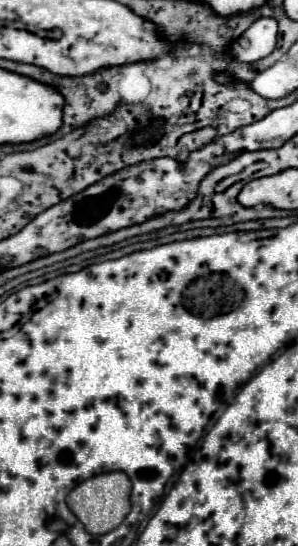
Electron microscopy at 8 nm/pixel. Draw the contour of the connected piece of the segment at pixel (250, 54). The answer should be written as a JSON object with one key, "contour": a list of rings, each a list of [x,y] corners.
{"contour":[[[257,19],[239,39],[231,41],[229,51],[235,61],[255,63],[267,55],[277,45],[277,23],[275,19]]]}

